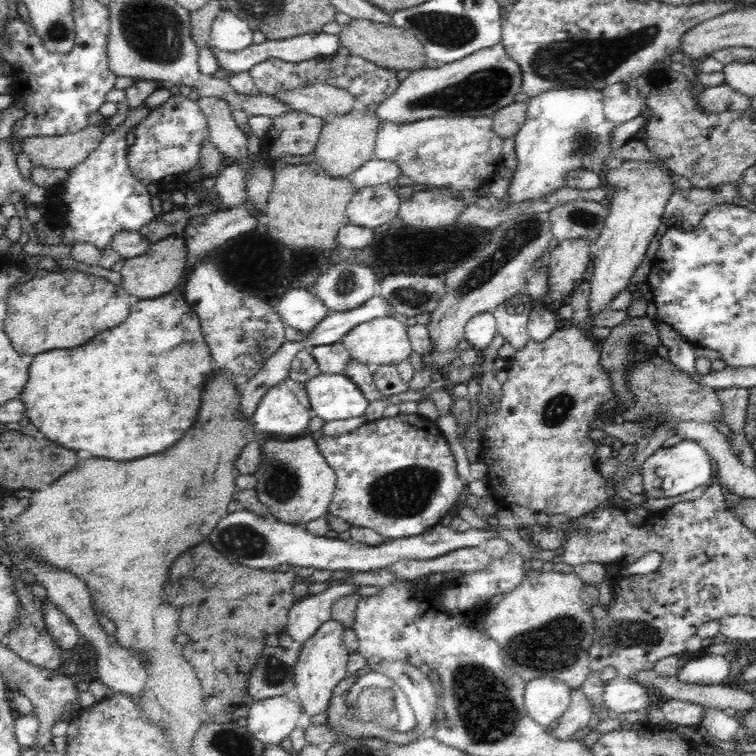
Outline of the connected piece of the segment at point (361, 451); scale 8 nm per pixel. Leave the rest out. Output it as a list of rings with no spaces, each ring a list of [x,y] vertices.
[[[398,413],[396,416],[392,416],[392,418],[382,417],[375,421],[367,421],[366,423],[361,424],[358,428],[354,428],[352,432],[341,433],[340,436],[328,436],[323,434],[317,440],[318,449],[320,449],[320,452],[322,452],[327,464],[333,468],[337,475],[336,489],[329,504],[327,511],[328,515],[342,518],[342,520],[352,526],[370,528],[371,530],[382,534],[386,540],[418,536],[418,534],[427,532],[432,527],[439,525],[449,514],[449,511],[457,504],[457,500],[463,494],[464,485],[458,475],[454,454],[452,454],[452,450],[450,450],[446,437],[442,435],[440,430],[435,430],[437,426],[438,425],[433,423],[431,420],[421,417],[416,413]]]

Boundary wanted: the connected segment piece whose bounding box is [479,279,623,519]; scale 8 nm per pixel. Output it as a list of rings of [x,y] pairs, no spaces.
[[[586,279],[579,282],[576,290],[571,294],[567,301],[573,309],[573,314],[570,319],[571,324],[563,324],[556,332],[553,332],[546,340],[535,341],[529,339],[529,341],[523,346],[522,349],[518,349],[515,355],[507,360],[507,373],[508,378],[502,384],[502,398],[500,399],[500,406],[496,412],[490,412],[486,414],[486,434],[484,434],[484,448],[479,453],[479,461],[484,462],[488,467],[488,473],[486,481],[489,488],[490,495],[498,500],[502,500],[504,504],[524,506],[537,514],[542,513],[548,515],[548,517],[556,514],[564,514],[570,519],[576,519],[577,517],[587,516],[595,511],[599,504],[602,504],[609,498],[606,488],[607,483],[605,479],[597,472],[597,463],[593,460],[593,455],[596,451],[595,440],[588,435],[588,430],[592,428],[592,422],[594,420],[615,421],[620,414],[622,414],[622,401],[616,396],[615,389],[612,388],[611,376],[608,375],[608,371],[603,368],[603,364],[600,363],[600,349],[597,346],[596,340],[588,335],[586,332],[587,324],[590,324],[590,289],[591,282]]]

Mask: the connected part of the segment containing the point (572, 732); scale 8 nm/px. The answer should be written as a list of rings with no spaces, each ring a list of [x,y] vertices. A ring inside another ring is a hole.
[[[572,689],[571,703],[566,712],[560,716],[558,727],[552,730],[552,737],[558,740],[581,741],[592,729],[588,727],[592,718],[590,702],[582,689]]]

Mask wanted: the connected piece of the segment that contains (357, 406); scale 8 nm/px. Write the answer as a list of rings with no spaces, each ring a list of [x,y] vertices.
[[[320,373],[305,382],[310,409],[324,422],[362,416],[370,404],[360,388],[345,373]]]

